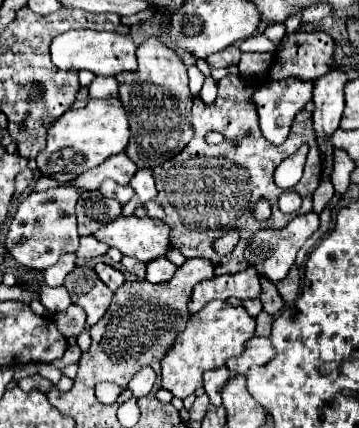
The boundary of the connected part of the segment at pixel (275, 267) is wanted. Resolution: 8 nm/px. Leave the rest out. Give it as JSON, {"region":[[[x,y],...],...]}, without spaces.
{"region":[[[308,212],[302,216],[296,216],[290,224],[286,224],[282,230],[258,230],[258,234],[254,234],[254,238],[250,238],[244,246],[244,258],[250,266],[254,266],[258,270],[258,276],[268,278],[270,282],[280,282],[282,278],[286,278],[288,270],[294,266],[296,254],[302,248],[302,244],[318,230],[320,226],[320,218],[316,212]]]}

